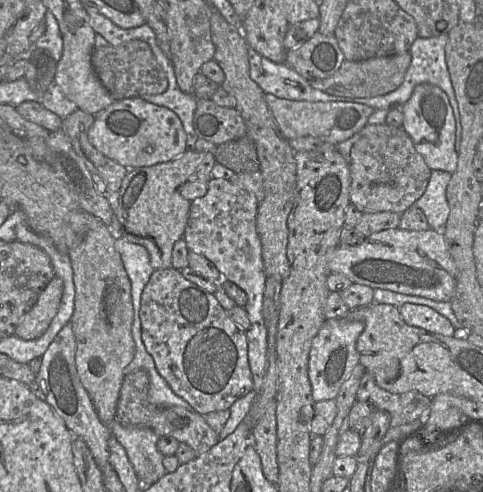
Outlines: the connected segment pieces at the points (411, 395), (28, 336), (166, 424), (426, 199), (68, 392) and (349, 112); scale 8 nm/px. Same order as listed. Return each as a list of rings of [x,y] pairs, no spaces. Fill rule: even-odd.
[[[365,372],[356,394],[357,401],[365,401],[372,405],[374,409],[385,411],[390,416],[390,427],[411,423],[429,412],[432,398],[427,397],[417,391],[409,391],[401,394],[394,394],[379,387],[373,375]]]
[[[55,276],[41,292],[34,306],[21,319],[14,335],[27,341],[40,338],[57,314],[62,294],[63,281]]]
[[[145,370],[127,374],[122,382],[116,409],[116,421],[123,425],[151,428],[159,437],[171,436],[189,445],[197,456],[206,453],[218,443],[219,435],[208,425],[203,415],[182,407],[161,408],[148,401],[149,376]]]
[[[431,170],[430,179],[423,195],[413,204],[423,211],[429,227],[437,232],[444,232],[450,213],[446,198],[446,188],[451,173]]]
[[[71,323],[65,325],[42,356],[41,368],[36,374],[38,393],[60,416],[74,435],[81,438],[88,446],[96,465],[102,471],[110,465],[108,440],[111,436],[110,426],[104,425],[98,418],[91,398],[83,387],[75,364],[76,341]]]
[[[265,94],[265,99],[280,133],[289,141],[312,136],[337,146],[360,132],[375,111],[370,106],[358,103],[294,101],[278,98],[273,94]]]

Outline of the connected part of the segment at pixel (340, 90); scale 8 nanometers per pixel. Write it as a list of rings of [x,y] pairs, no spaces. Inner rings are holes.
[[[408,52],[378,57],[363,61],[344,61],[341,67],[329,78],[309,81],[317,90],[333,96],[349,98],[373,98],[387,95],[395,91],[404,81],[405,74],[411,63]]]

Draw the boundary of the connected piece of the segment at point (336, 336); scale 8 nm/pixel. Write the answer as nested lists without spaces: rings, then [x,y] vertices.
[[[339,317],[326,320],[314,337],[309,353],[308,377],[315,402],[336,399],[341,385],[359,363],[356,342],[364,328],[361,320]]]

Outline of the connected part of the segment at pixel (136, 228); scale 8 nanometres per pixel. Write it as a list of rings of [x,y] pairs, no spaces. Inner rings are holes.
[[[186,151],[169,161],[144,168],[131,169],[124,177],[117,195],[107,195],[113,209],[113,232],[126,241],[145,247],[154,271],[172,266],[174,244],[183,239],[191,202],[180,194],[180,188],[193,179],[207,152]]]

